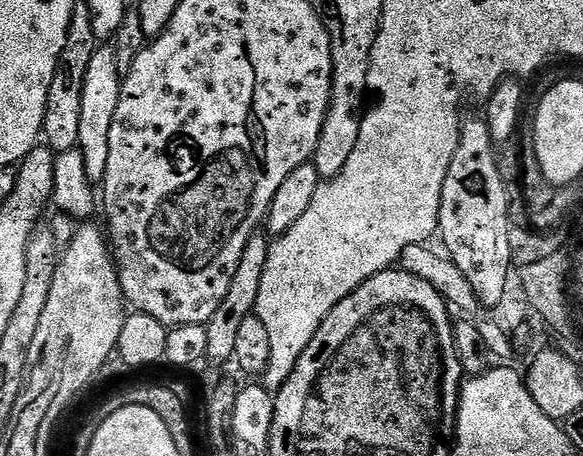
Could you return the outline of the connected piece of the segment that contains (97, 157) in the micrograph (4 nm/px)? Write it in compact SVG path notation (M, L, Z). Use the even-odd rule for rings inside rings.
M109 46L98 47L95 58L87 66L87 78L83 78L83 106L79 110L79 142L77 147L83 154L87 165L87 178L91 182L104 181L107 174L107 158L111 151L111 122L115 109L119 107L122 77L114 49Z

